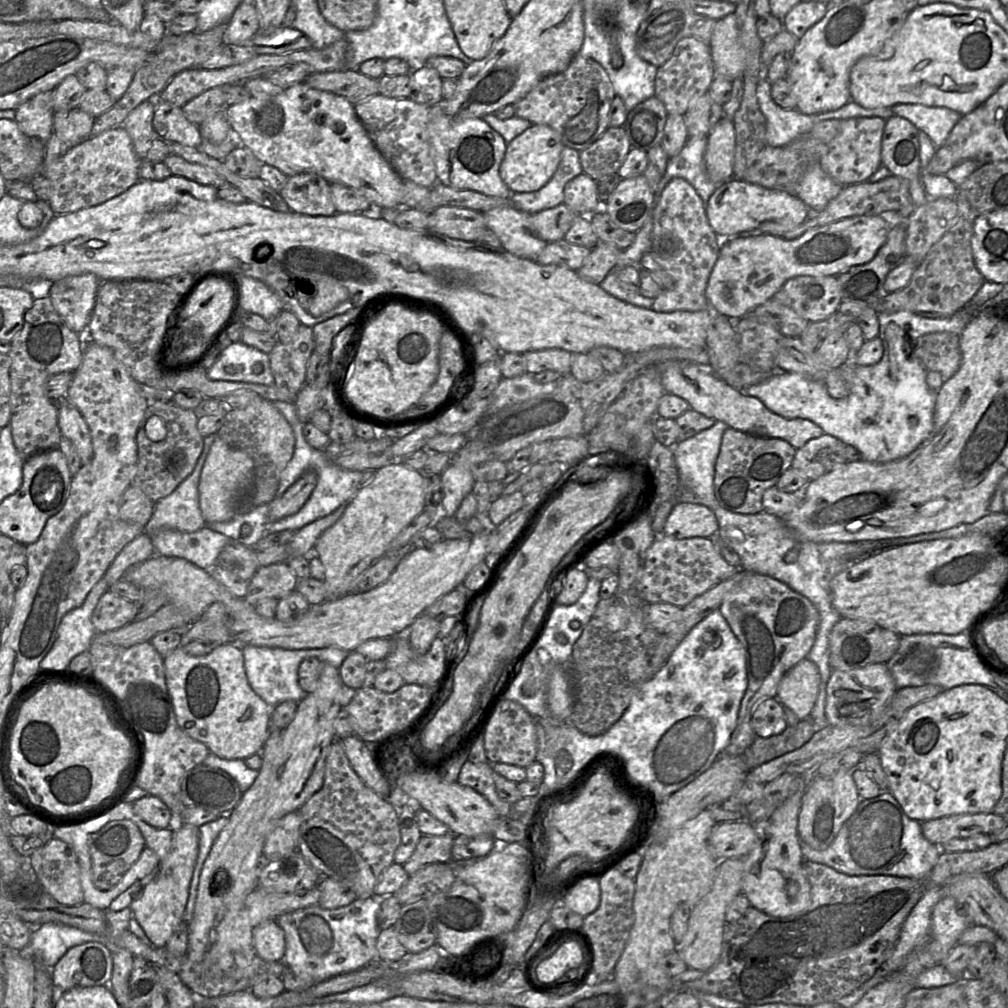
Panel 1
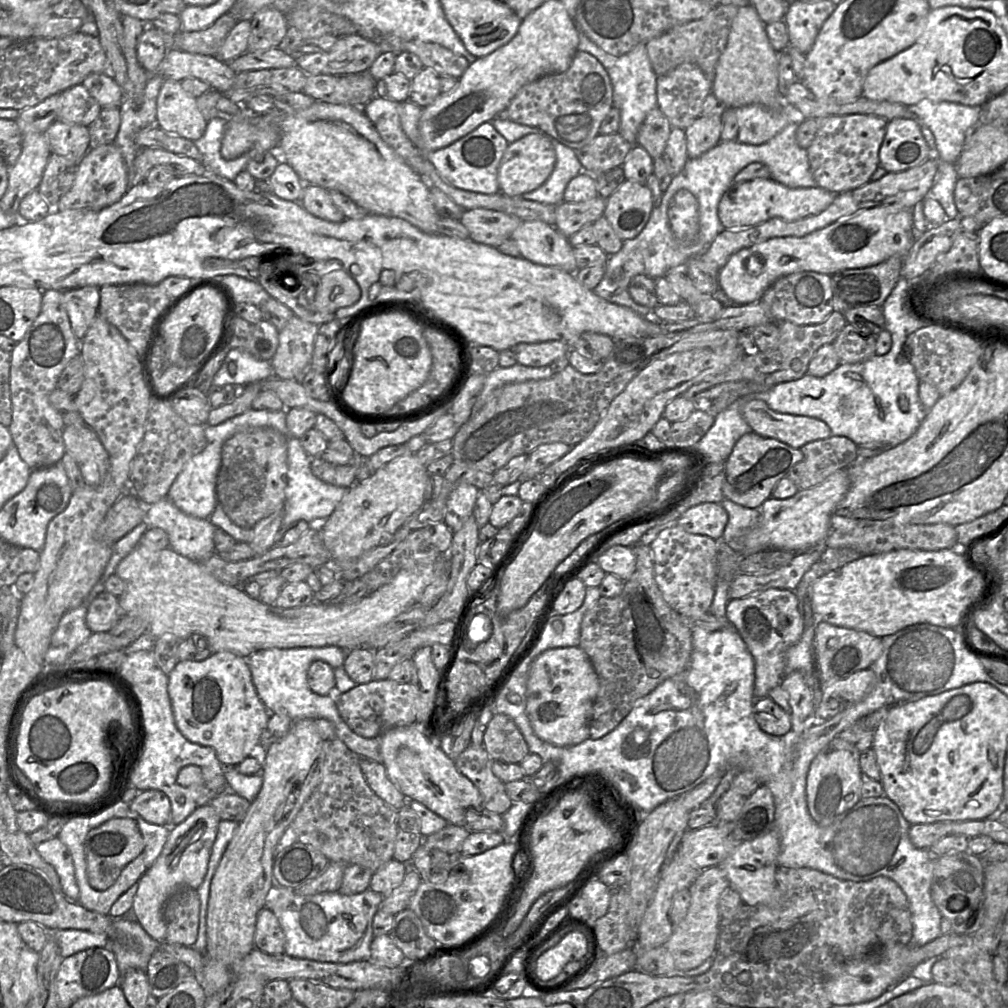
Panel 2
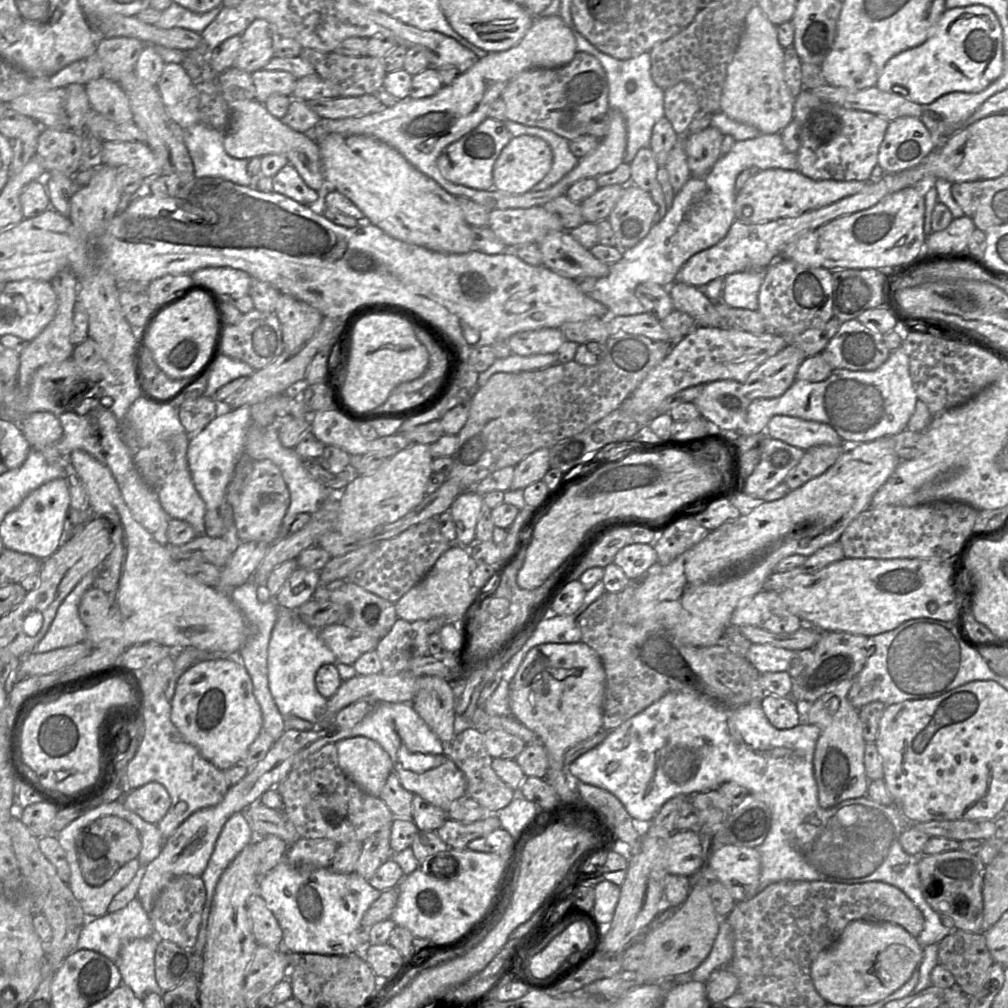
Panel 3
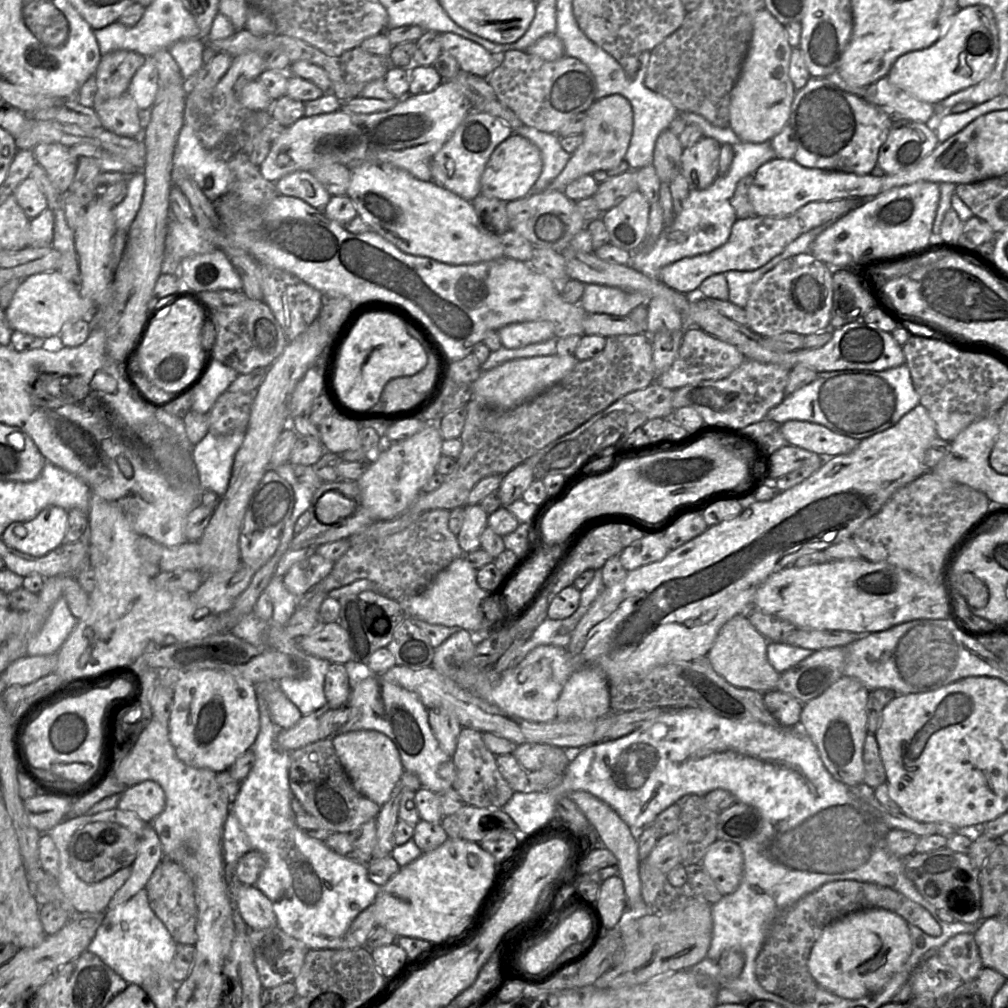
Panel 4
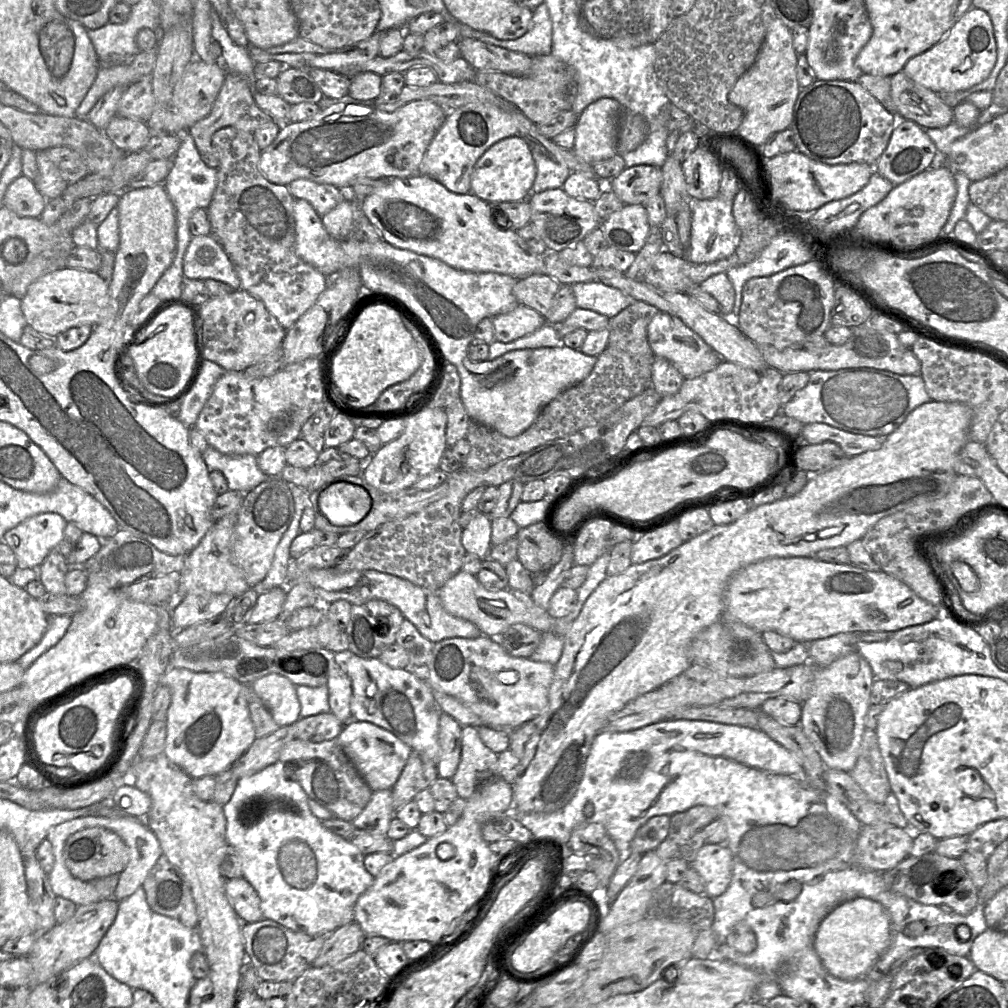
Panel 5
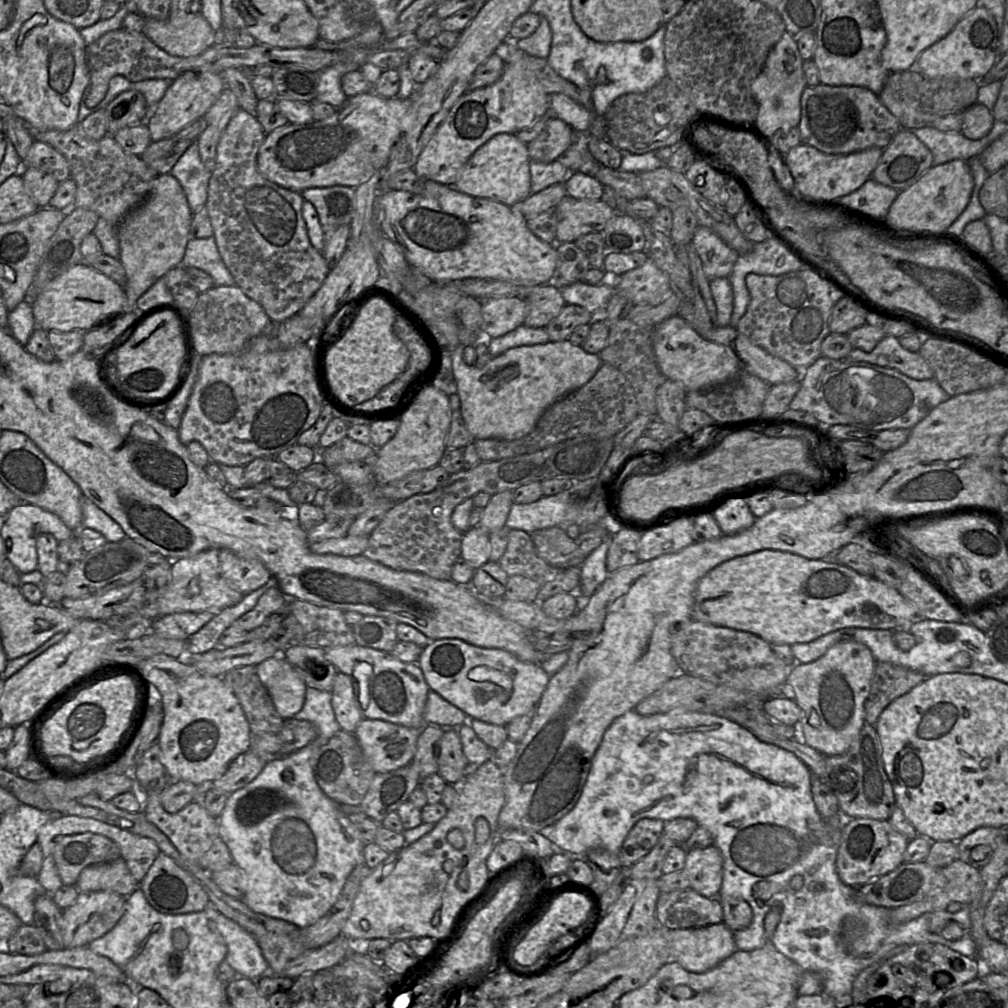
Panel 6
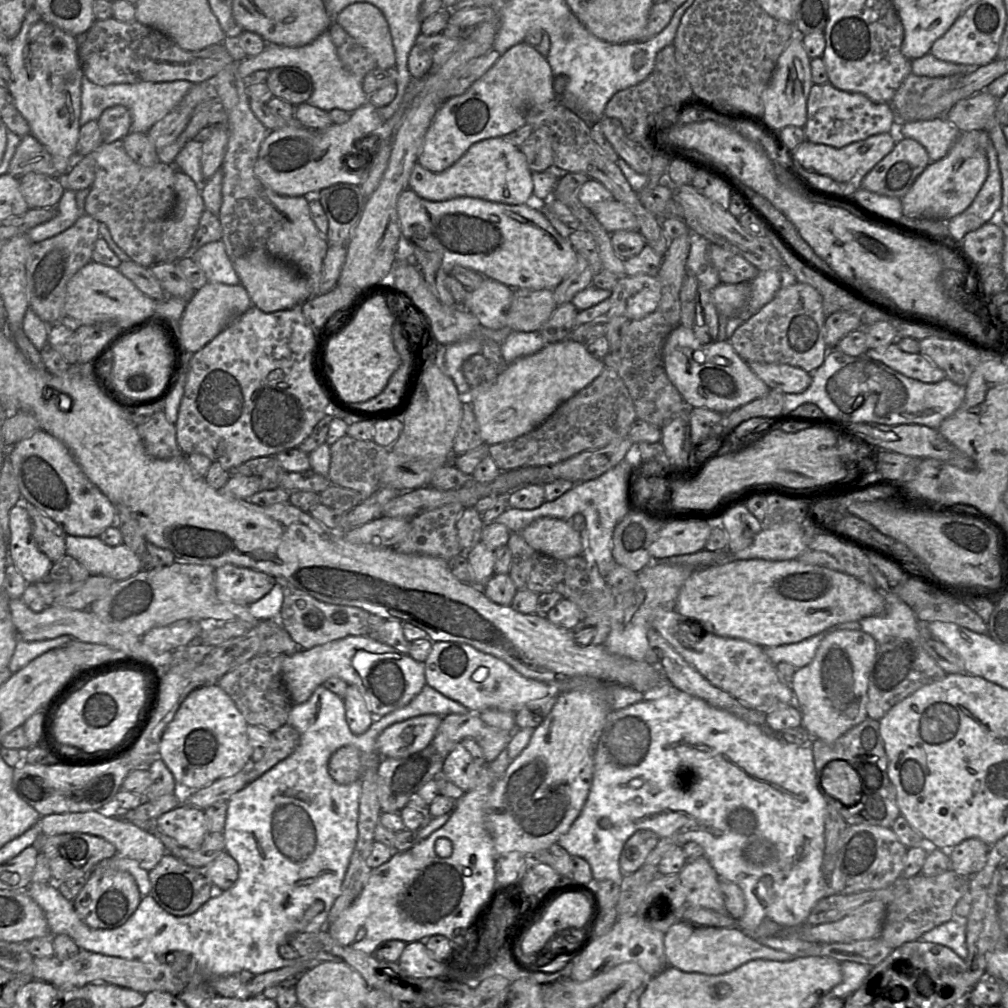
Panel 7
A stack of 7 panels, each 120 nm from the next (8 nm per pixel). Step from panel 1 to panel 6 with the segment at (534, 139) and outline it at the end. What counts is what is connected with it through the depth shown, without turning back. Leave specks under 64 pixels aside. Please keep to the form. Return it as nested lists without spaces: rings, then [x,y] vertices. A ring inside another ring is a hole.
[[[500,133],[478,148],[461,170],[452,189],[508,206],[526,200],[531,193],[530,156],[528,147],[514,134]]]

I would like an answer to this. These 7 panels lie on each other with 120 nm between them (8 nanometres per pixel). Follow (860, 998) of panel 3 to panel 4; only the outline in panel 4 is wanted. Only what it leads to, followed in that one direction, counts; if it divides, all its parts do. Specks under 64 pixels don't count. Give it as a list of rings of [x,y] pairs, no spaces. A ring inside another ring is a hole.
[[[882,908],[849,913],[827,925],[817,938],[808,969],[817,984],[846,999],[859,999],[880,991],[899,972],[912,952],[909,923]]]

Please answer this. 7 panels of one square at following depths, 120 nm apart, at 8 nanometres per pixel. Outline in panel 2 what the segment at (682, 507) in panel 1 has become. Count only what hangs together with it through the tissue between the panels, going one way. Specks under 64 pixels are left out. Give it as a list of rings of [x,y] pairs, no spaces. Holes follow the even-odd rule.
[[[705,502],[688,508],[677,520],[686,532],[721,539],[728,513],[720,503]]]

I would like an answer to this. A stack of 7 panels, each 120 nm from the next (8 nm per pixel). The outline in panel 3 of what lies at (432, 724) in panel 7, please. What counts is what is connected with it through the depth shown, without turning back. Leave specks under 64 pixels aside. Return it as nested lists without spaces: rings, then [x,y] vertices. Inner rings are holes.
[[[357,736],[336,743],[342,771],[364,792],[379,797],[393,763],[389,754],[374,740]]]

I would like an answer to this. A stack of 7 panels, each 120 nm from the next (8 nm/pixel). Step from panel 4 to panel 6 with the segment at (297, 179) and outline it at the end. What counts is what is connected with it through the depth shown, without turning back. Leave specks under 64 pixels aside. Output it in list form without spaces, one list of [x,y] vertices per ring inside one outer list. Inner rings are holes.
[[[347,186],[308,188],[301,192],[305,201],[314,205],[325,232],[340,225],[350,225],[355,208],[355,189]]]

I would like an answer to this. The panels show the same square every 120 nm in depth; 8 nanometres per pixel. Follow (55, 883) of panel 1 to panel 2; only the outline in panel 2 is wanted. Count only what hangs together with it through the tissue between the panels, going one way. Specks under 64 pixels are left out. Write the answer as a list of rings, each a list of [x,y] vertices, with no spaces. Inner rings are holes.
[[[57,836],[36,845],[36,850],[58,874],[63,895],[72,902],[78,902],[79,889],[75,879],[73,860],[67,846]]]

